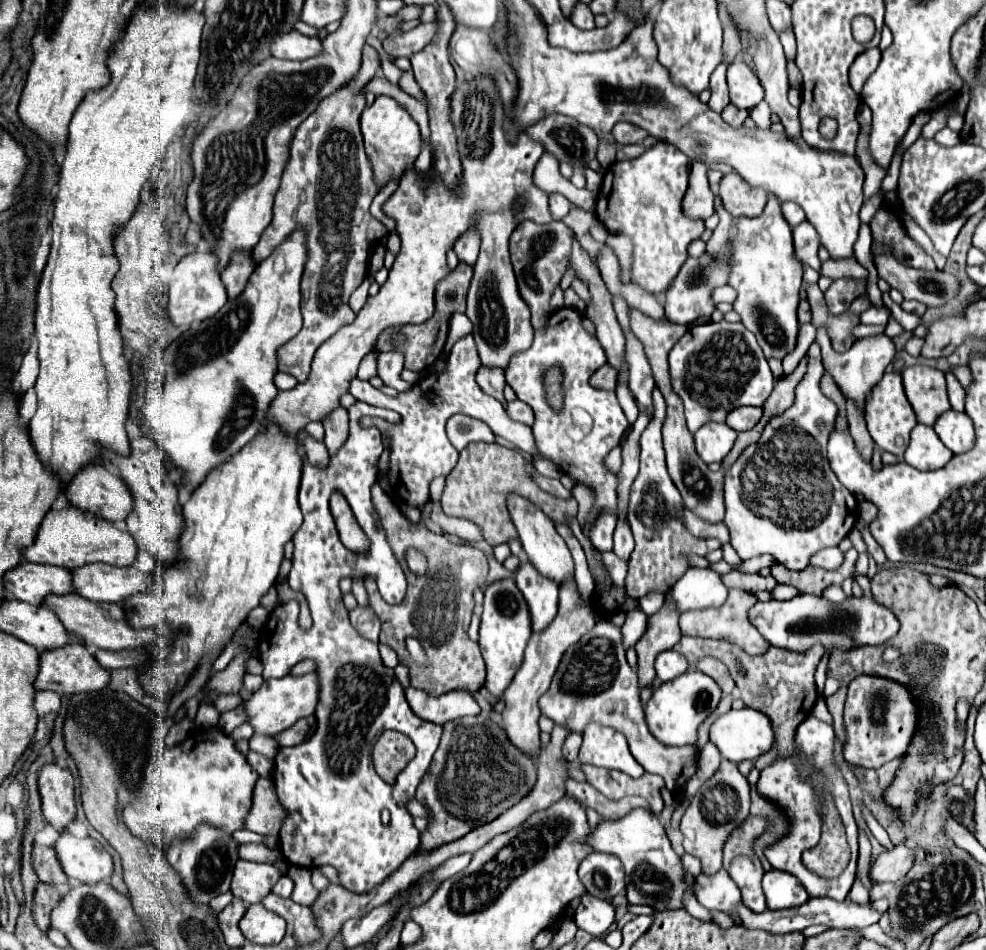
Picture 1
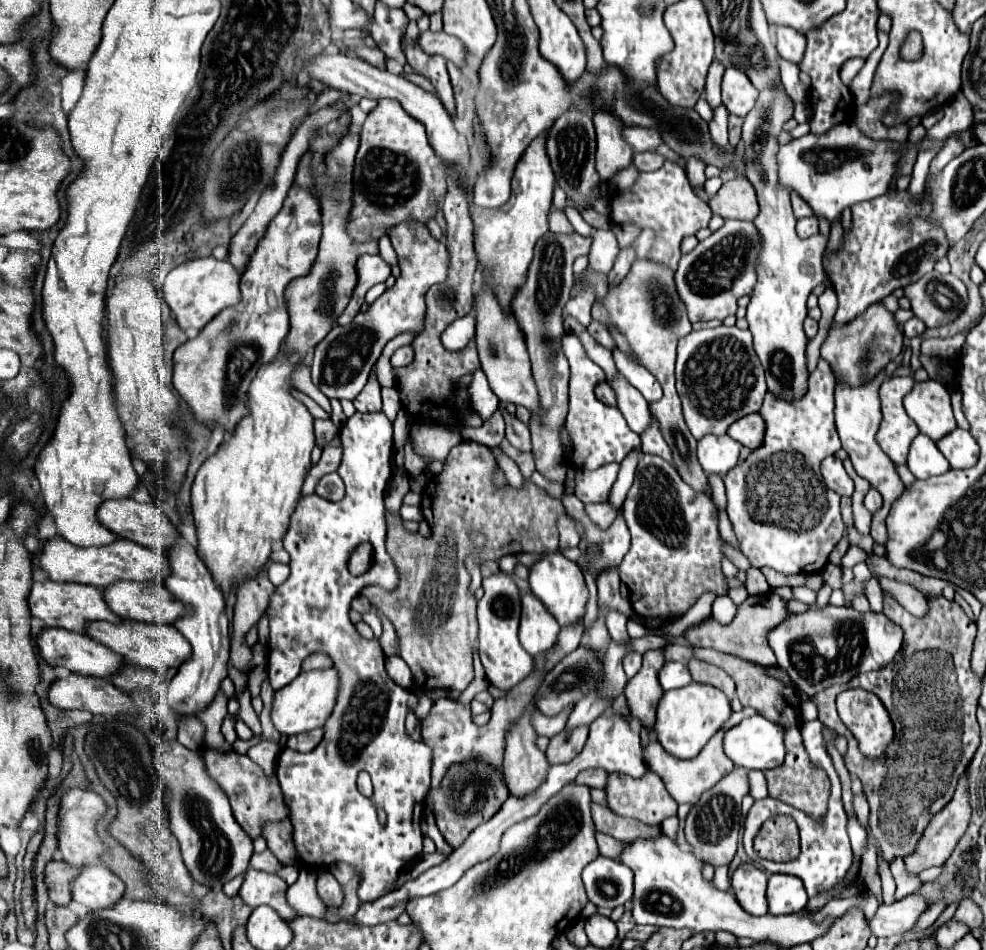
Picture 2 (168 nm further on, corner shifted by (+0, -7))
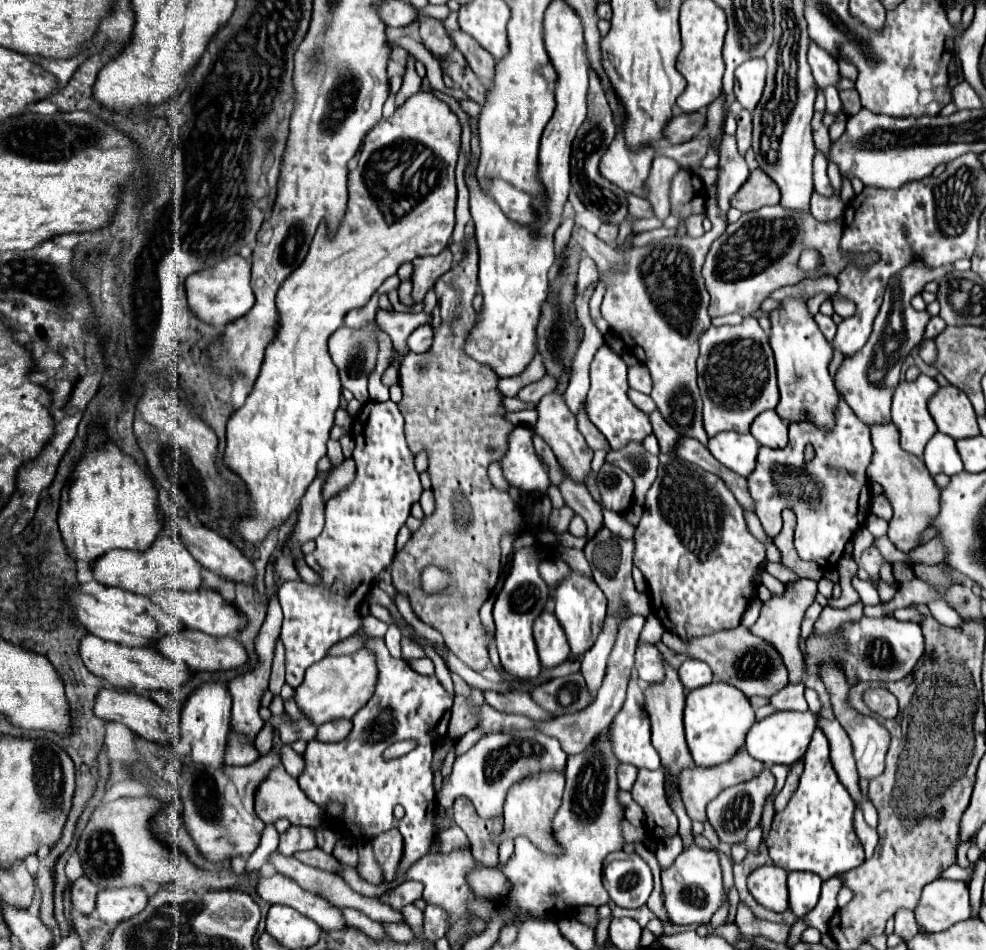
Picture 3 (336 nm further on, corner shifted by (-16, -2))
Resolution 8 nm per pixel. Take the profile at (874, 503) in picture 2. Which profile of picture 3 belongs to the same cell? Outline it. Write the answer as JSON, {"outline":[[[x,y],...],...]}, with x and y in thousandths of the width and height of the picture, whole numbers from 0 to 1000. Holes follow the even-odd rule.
{"outline":[[[890,520],[884,524],[884,531],[882,531],[882,539],[897,545],[897,547],[903,547],[905,545],[905,531],[903,526],[899,524],[899,520]]]}

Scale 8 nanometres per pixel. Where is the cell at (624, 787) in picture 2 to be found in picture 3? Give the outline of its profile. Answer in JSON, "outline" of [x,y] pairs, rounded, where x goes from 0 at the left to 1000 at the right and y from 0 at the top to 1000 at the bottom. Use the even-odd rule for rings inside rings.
{"outline":[[[649,811],[639,834],[655,857],[655,878],[661,884],[673,884],[688,876],[688,861],[675,842],[671,811]]]}

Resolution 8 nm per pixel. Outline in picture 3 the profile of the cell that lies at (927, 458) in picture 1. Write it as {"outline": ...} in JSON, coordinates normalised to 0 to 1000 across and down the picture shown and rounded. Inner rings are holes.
{"outline":[[[949,455],[943,461],[943,465],[939,467],[937,488],[945,501],[953,499],[953,497],[966,501],[966,499],[974,499],[978,495],[968,463],[955,455]]]}

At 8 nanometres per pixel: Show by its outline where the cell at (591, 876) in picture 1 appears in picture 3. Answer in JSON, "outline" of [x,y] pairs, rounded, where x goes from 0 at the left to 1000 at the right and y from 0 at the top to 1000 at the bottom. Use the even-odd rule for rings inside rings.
{"outline":[[[619,899],[611,916],[613,935],[631,956],[649,956],[661,939],[661,918],[647,899]]]}

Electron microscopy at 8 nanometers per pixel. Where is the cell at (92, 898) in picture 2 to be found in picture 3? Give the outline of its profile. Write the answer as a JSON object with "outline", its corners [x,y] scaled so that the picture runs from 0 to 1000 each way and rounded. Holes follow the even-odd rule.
{"outline":[[[126,933],[126,935],[105,935],[97,943],[97,962],[112,977],[116,977],[122,968],[136,964],[148,956],[150,941],[142,933]]]}

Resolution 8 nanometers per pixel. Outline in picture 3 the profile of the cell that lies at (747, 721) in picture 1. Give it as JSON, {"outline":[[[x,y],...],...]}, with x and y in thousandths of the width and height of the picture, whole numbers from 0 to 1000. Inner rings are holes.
{"outline":[[[824,747],[817,749],[785,749],[779,756],[767,760],[757,775],[757,789],[763,798],[775,802],[775,804],[805,804],[809,802],[819,783],[822,783],[822,775],[826,771],[826,766],[830,764],[830,752],[826,752]]]}

